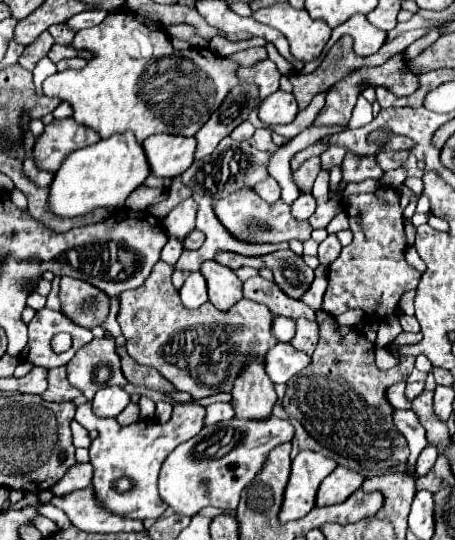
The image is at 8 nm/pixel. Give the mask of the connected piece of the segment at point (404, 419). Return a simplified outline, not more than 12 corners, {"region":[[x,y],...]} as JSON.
{"region":[[395,410],[393,424],[407,438],[407,470],[427,446],[413,410]]}

